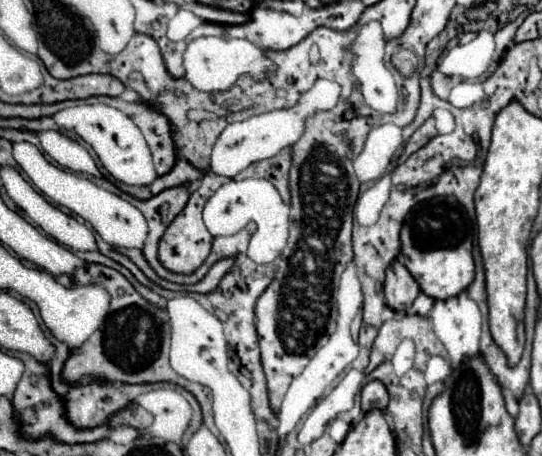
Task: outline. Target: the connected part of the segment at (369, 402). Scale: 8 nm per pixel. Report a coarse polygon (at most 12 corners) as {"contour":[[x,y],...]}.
{"contour":[[379,381],[361,391],[363,411],[385,409],[389,393]]}

